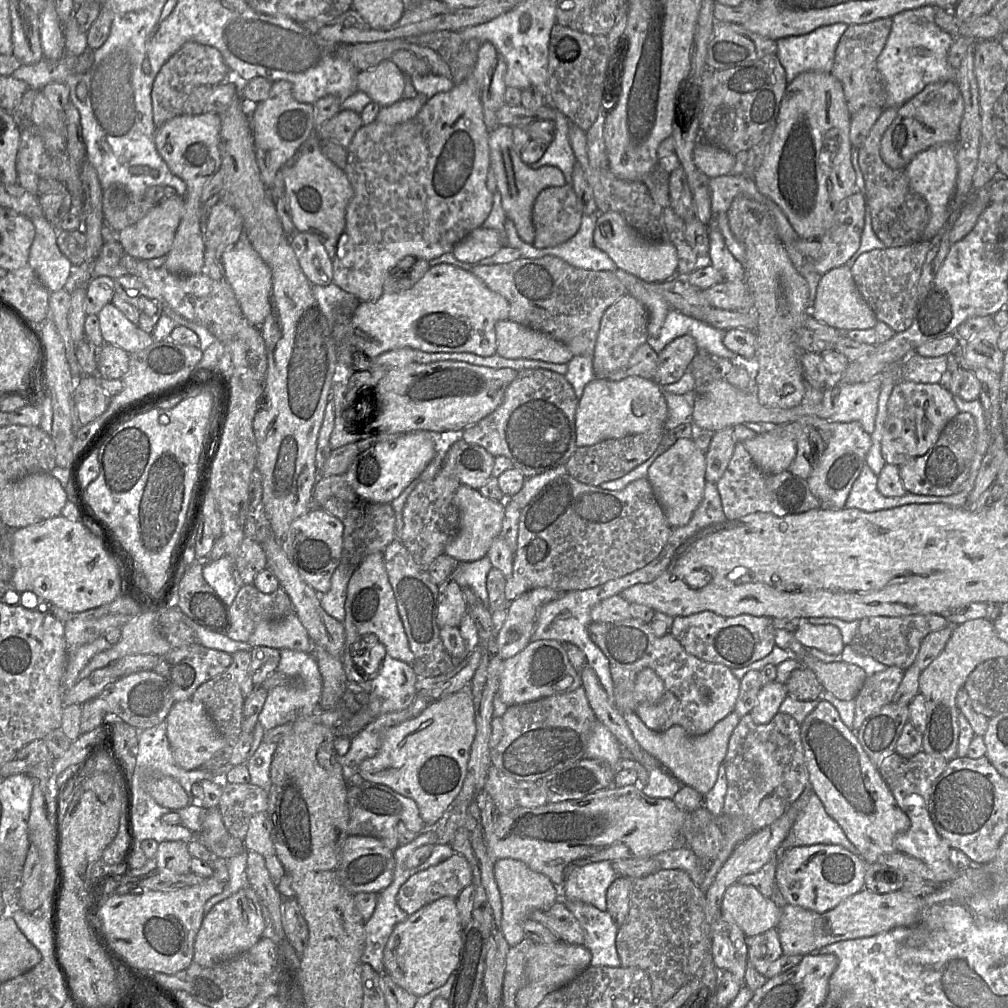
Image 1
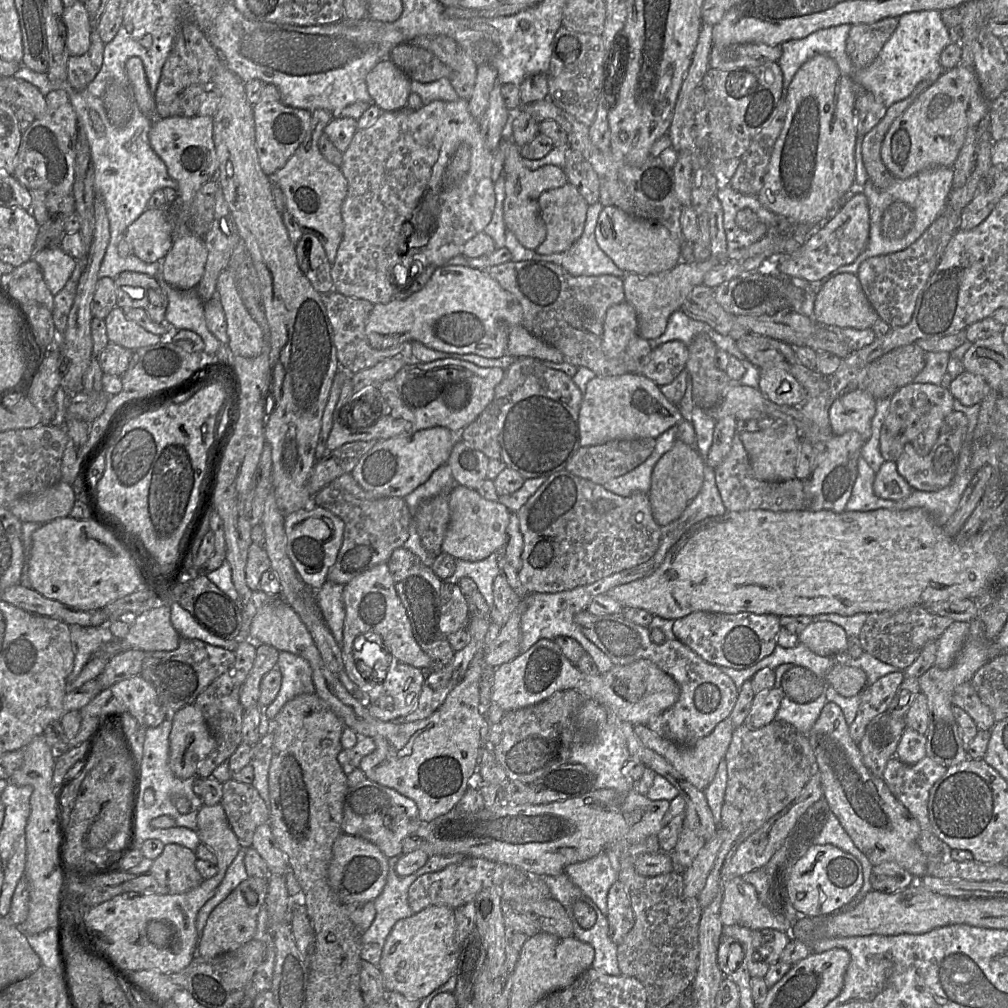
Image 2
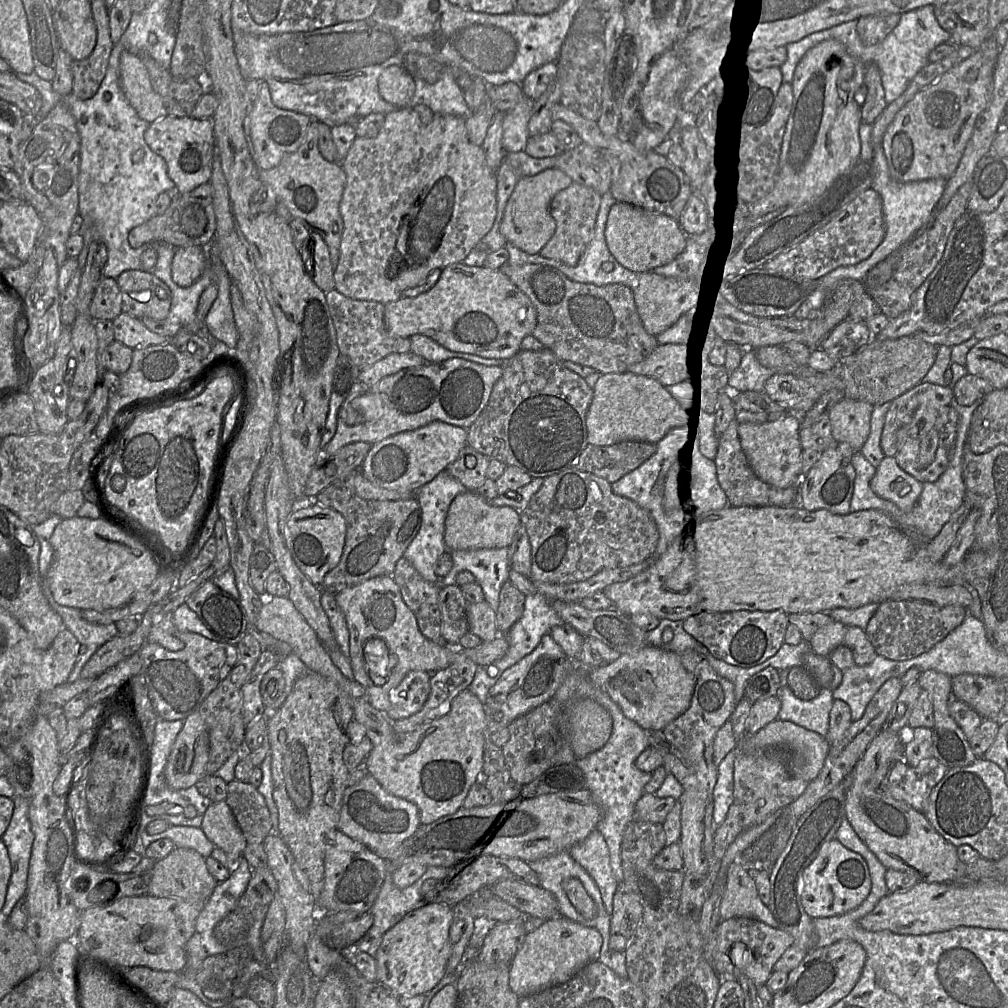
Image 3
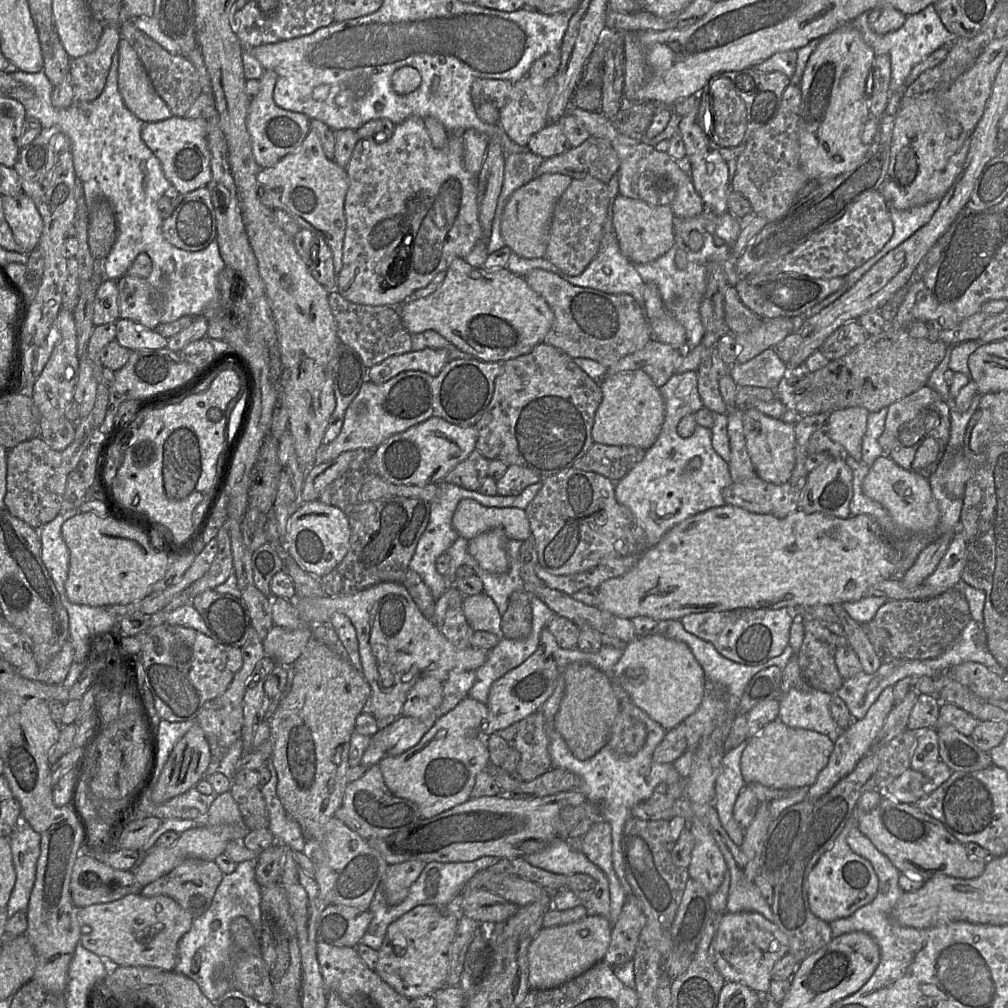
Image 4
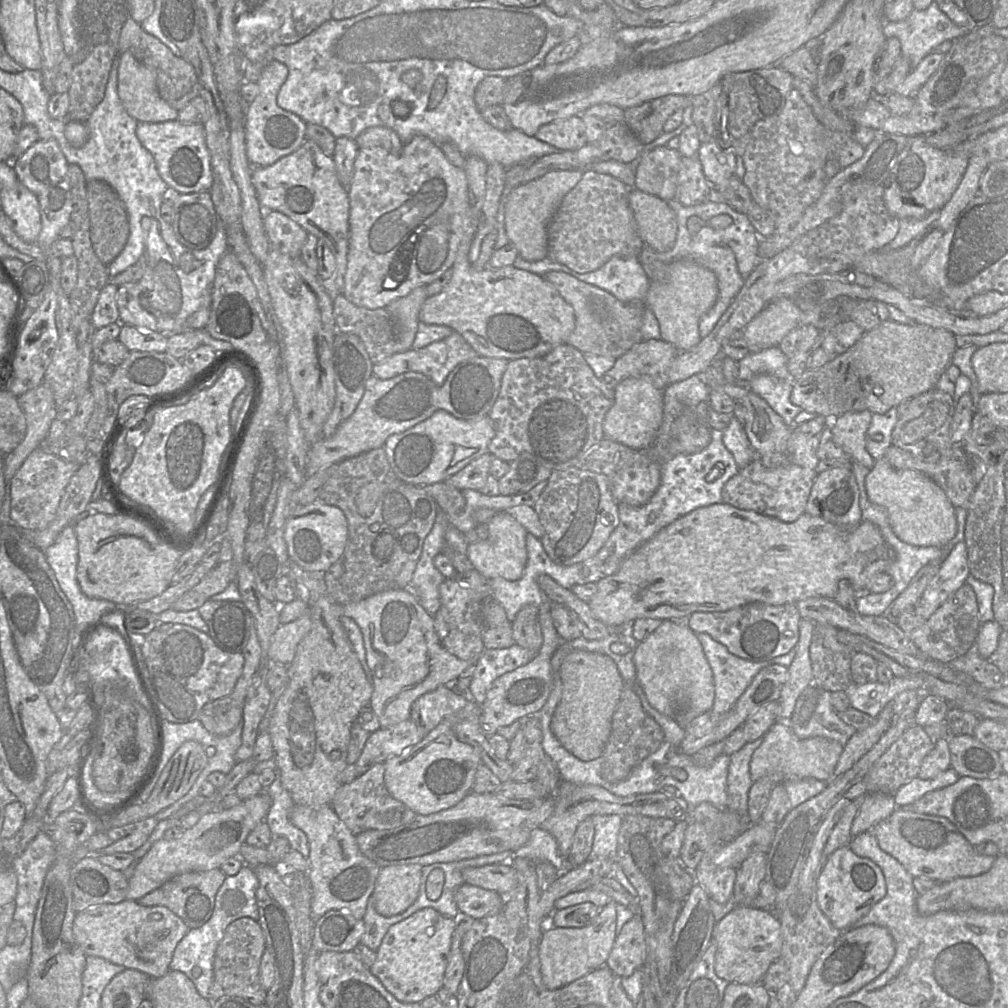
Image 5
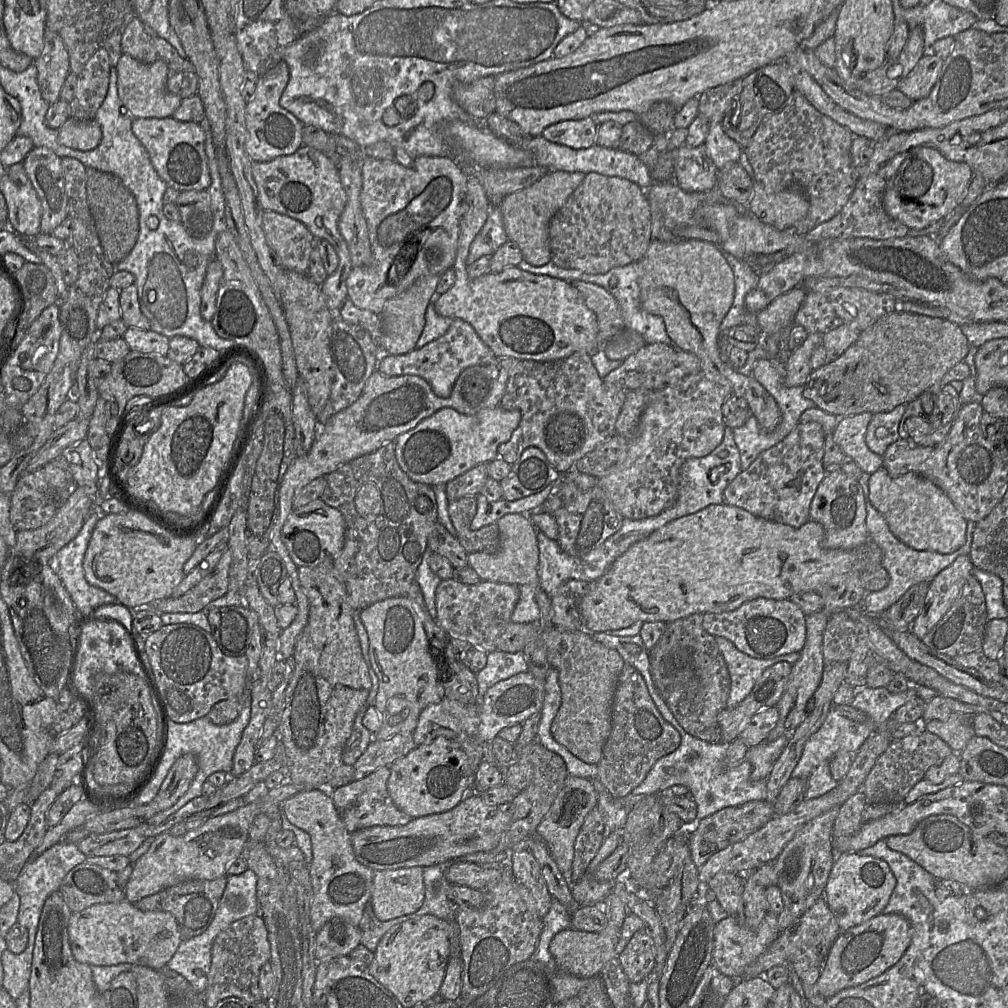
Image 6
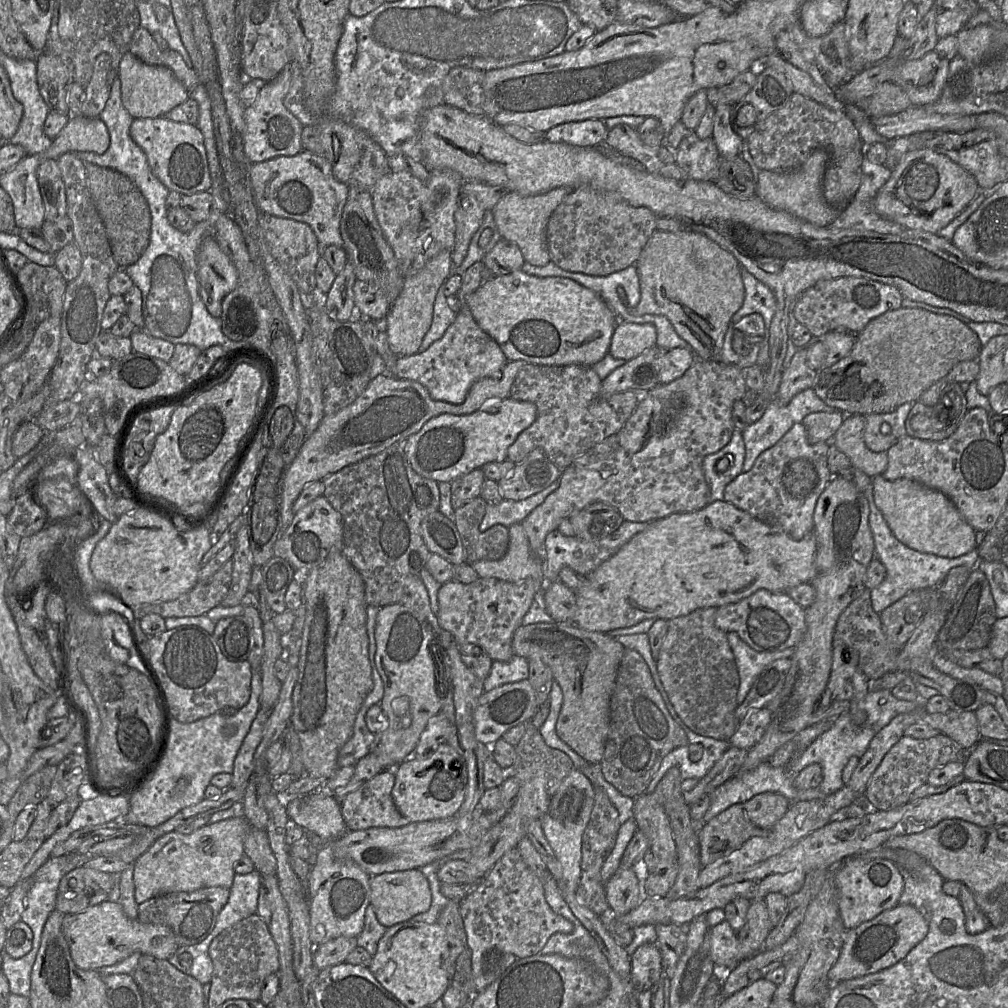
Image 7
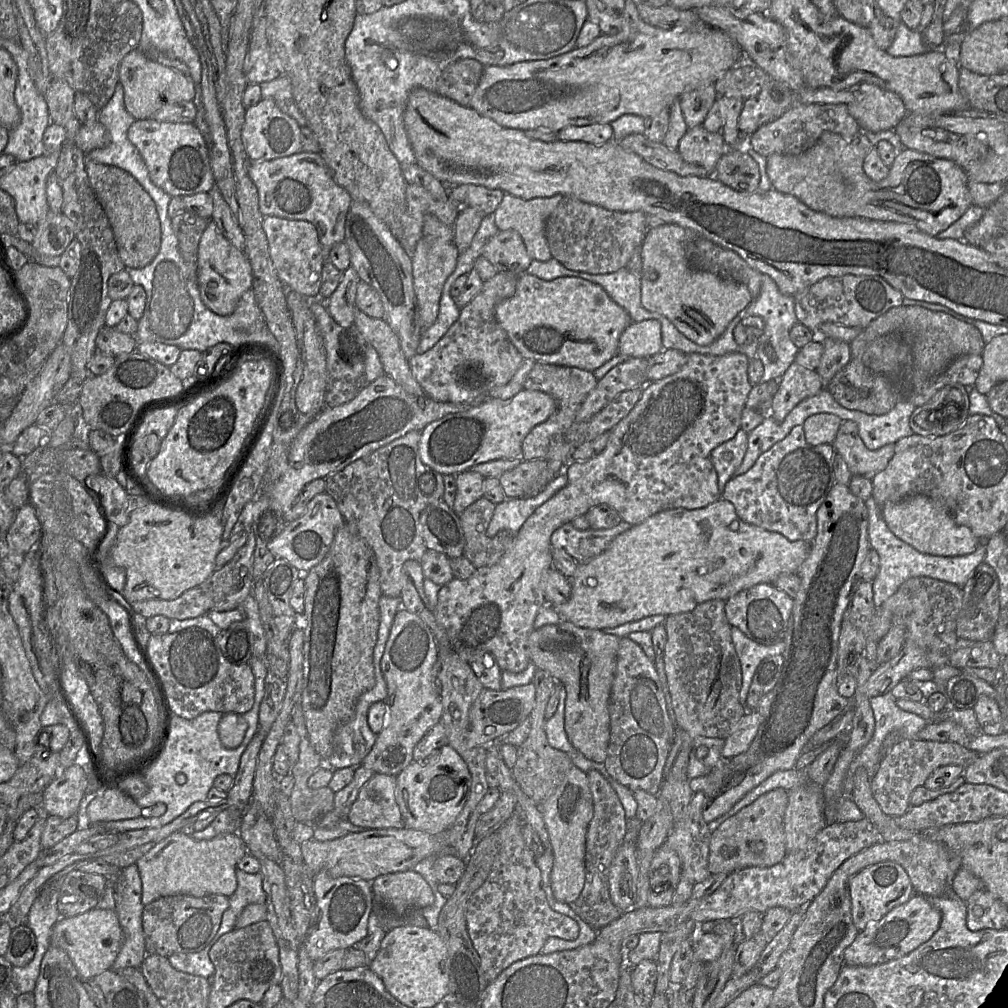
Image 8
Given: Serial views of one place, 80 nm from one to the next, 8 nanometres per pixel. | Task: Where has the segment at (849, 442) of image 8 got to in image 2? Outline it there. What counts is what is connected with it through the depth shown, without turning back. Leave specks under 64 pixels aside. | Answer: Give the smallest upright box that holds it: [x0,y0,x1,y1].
[829,388,876,442]

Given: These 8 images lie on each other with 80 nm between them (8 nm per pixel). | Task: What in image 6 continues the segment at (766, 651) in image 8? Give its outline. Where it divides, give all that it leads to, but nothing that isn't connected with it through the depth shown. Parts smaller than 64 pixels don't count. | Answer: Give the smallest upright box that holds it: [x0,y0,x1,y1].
[715,638,800,708]

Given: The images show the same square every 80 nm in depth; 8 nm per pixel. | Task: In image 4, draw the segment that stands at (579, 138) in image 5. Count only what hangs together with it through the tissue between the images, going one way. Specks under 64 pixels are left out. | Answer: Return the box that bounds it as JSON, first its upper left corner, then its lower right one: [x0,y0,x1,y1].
[528,123,571,158]

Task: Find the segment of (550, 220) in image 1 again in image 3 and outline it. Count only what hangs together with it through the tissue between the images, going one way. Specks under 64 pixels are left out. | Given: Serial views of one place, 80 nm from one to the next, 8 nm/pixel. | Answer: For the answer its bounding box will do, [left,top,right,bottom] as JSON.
[540,182,601,266]

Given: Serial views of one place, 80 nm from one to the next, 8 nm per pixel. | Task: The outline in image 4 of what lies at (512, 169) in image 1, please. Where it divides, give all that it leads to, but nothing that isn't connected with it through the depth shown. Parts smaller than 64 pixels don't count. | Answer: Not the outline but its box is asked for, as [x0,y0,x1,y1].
[501,173,572,259]

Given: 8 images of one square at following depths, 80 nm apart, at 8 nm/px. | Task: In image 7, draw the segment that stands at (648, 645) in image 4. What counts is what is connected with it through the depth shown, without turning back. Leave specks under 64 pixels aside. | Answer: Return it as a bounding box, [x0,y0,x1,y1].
[655,608,740,741]

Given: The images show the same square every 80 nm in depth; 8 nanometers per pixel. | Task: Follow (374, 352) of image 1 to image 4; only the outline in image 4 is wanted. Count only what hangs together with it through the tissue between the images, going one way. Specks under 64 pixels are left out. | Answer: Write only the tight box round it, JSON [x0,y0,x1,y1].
[395,258,554,362]

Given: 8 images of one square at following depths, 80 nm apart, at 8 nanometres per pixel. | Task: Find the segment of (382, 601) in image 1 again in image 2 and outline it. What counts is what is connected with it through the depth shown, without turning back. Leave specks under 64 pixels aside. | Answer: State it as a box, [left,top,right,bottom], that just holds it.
[341,563,430,701]

